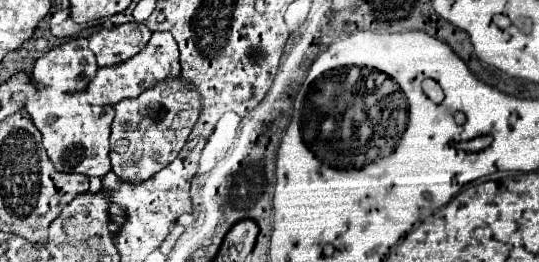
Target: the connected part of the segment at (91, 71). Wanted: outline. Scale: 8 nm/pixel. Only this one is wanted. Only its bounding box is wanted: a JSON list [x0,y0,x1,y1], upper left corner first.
[33,37,95,93]

